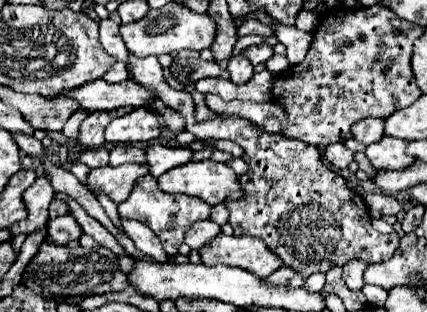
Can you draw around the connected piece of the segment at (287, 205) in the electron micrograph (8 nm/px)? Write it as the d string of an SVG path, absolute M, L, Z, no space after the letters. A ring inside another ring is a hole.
M129 53L129 61L127 61L127 69L129 75L135 83L139 85L149 85L149 89L157 89L157 93L161 93L161 97L165 97L165 105L175 107L183 117L185 117L185 129L195 133L199 139L205 137L213 137L213 139L229 139L235 141L243 147L245 155L245 163L249 165L249 171L245 175L239 177L241 187L245 189L245 197L241 201L225 201L225 205L231 211L229 223L235 231L235 235L243 237L243 235L253 235L265 241L265 245L269 245L273 249L273 253L277 253L287 267L311 275L311 273L327 273L333 265L345 265L345 261L351 261L353 257L361 257L361 261L367 263L381 263L389 257L393 257L397 245L399 245L399 237L397 233L389 233L389 235L381 235L371 227L371 217L369 217L369 209L367 203L363 199L361 193L353 191L347 187L347 181L339 175L335 175L333 171L329 171L323 161L321 161L321 153L317 147L313 145L305 145L297 139L289 139L285 135L269 135L267 131L263 131L259 125L241 119L237 115L217 115L211 121L205 123L197 123L195 121L195 109L193 109L193 99L189 93L185 91L175 91L173 87L167 85L165 75L161 71L161 65L157 61L157 57L135 57L133 53Z

